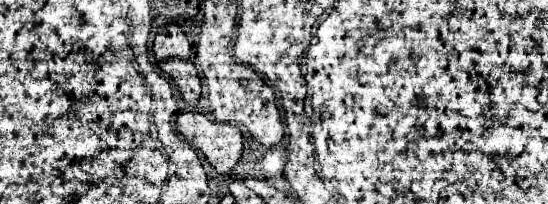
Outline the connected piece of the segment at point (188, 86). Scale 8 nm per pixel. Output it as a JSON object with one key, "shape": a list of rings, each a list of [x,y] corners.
{"shape":[[[168,58],[160,62],[160,68],[174,78],[178,84],[182,98],[186,102],[198,102],[200,96],[200,78],[190,60],[180,60],[180,58]]]}

